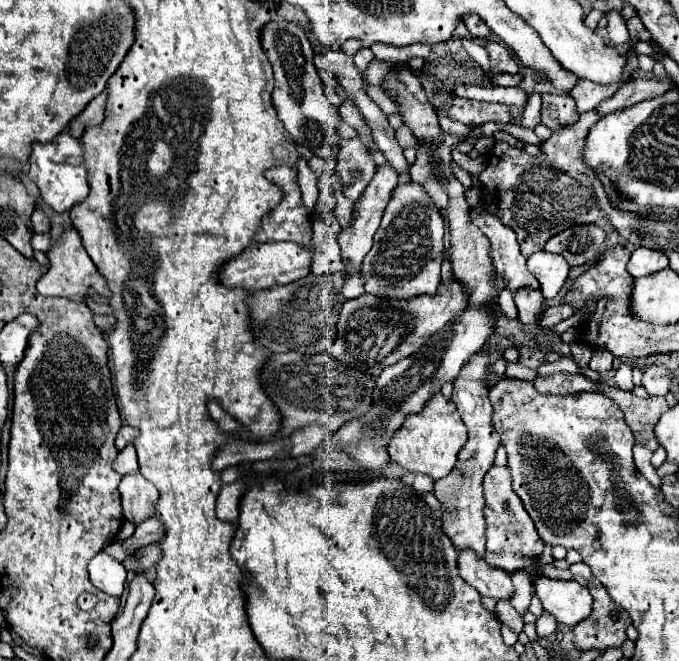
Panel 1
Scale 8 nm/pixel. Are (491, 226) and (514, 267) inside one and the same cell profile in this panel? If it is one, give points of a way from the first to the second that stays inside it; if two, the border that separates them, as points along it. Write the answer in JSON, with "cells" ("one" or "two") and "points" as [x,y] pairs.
{"cells":"one","points":[[508,246]]}

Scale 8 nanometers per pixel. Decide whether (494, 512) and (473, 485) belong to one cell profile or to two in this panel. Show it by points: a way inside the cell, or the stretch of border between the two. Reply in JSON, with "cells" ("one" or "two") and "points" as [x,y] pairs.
{"cells":"two","points":[[484,558],[486,553],[486,519],[484,512],[486,507],[486,501],[484,498],[483,483],[487,471],[489,471],[489,469],[494,464]]}

